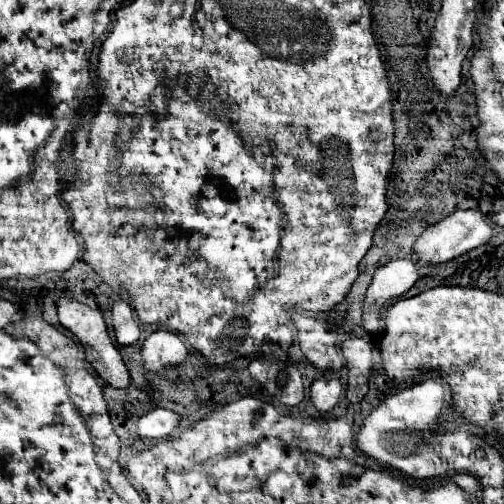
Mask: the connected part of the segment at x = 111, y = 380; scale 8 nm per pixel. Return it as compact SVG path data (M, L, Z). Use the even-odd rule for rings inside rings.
M62 296L56 304L56 310L58 310L58 318L60 318L60 324L64 328L68 328L80 342L82 346L86 348L86 360L92 364L92 368L110 384L110 386L116 386L116 388L126 388L130 384L130 374L128 374L128 368L118 352L118 348L112 344L110 336L108 336L108 328L104 324L104 318L100 314L100 310L96 308L90 308L86 304L80 304L72 298L66 298Z

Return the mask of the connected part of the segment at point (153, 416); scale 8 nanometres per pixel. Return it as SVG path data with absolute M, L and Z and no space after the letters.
M150 410L148 414L140 416L140 420L136 422L138 428L138 436L140 438L168 438L168 434L172 434L172 430L178 426L180 416L170 412L170 410Z

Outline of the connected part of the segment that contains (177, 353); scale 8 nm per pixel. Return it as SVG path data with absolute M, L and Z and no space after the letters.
M156 330L142 342L142 360L146 364L146 370L152 372L184 362L186 354L188 348L184 340L168 330Z

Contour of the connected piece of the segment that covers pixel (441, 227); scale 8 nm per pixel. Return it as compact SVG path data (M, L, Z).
M456 210L452 212L450 216L446 216L444 220L440 220L438 224L432 224L424 230L424 234L416 240L414 244L414 252L426 260L426 262L432 262L432 264L438 264L438 262L446 262L446 260L452 260L452 258L458 258L462 256L464 252L470 252L478 246L484 246L492 240L492 236L496 234L494 228L490 228L490 222L488 222L488 216L482 214L480 210Z

